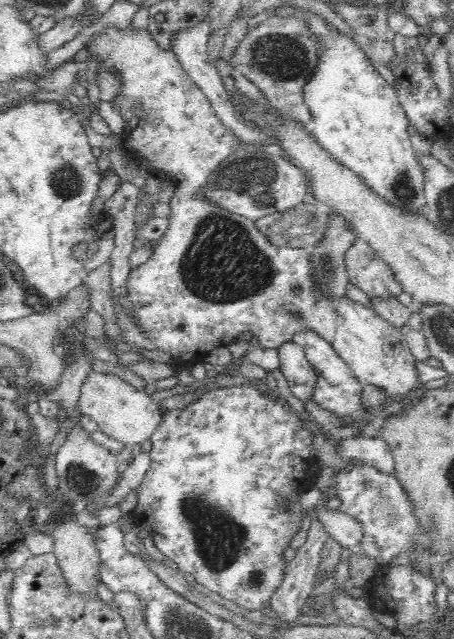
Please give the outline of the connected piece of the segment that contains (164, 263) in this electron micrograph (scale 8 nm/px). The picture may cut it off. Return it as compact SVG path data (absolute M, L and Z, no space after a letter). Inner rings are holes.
M129 25L126 28L101 29L90 38L90 41L86 43L83 49L89 52L90 57L99 60L101 67L98 72L114 70L114 72L118 72L120 76L121 92L117 98L113 99L112 105L119 111L126 125L133 129L129 139L123 142L123 144L127 146L127 150L134 152L133 154L142 161L151 162L151 168L155 168L157 175L162 178L167 178L175 186L174 194L169 203L171 208L171 213L168 217L169 228L167 232L165 232L165 236L153 244L153 249L155 249L153 256L151 256L145 264L134 267L128 282L130 300L134 305L135 325L137 325L141 334L143 334L145 338L149 338L157 347L157 351L171 356L171 359L173 359L173 362L171 361L170 363L171 368L173 370L181 370L184 367L191 368L193 364L203 363L204 358L209 355L214 348L226 347L231 344L232 341L235 341L239 334L246 331L255 334L255 344L263 348L280 348L282 345L290 342L291 337L299 332L299 330L307 329L313 330L322 337L325 337L325 340L333 346L337 355L344 360L347 368L357 378L359 383L376 386L384 392L386 398L391 398L393 402L403 402L403 400L407 400L407 396L411 394L411 390L415 390L415 388L421 384L421 381L419 381L419 373L417 372L418 362L411 355L407 340L405 340L403 334L400 333L400 328L385 321L375 310L371 310L361 304L353 303L347 296L341 301L333 301L333 299L329 299L329 297L325 297L325 295L319 295L319 293L317 293L317 287L315 287L315 282L311 279L308 257L309 250L307 248L277 247L269 244L269 241L263 238L263 235L257 230L253 220L221 210L219 207L211 205L206 200L201 200L195 195L200 189L200 186L207 180L209 173L215 170L217 165L234 150L241 148L241 140L219 122L219 119L214 113L211 101L207 99L207 96L191 80L191 77L187 74L181 61L179 61L173 51L161 50L151 38L147 28L135 29L133 25Z

